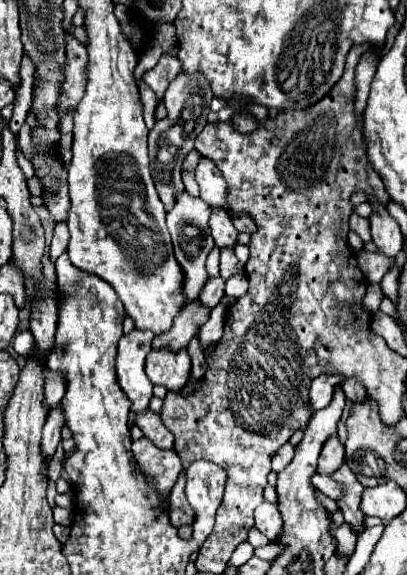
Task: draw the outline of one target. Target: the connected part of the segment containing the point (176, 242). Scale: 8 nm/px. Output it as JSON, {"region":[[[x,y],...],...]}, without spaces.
{"region":[[[177,206],[171,212],[167,212],[167,228],[171,232],[173,238],[173,246],[175,246],[175,256],[185,272],[185,294],[187,294],[187,302],[193,302],[193,298],[199,296],[201,288],[207,282],[207,270],[205,270],[205,258],[209,254],[209,250],[213,248],[213,236],[209,232],[207,226],[209,220],[209,210],[207,206]]]}

